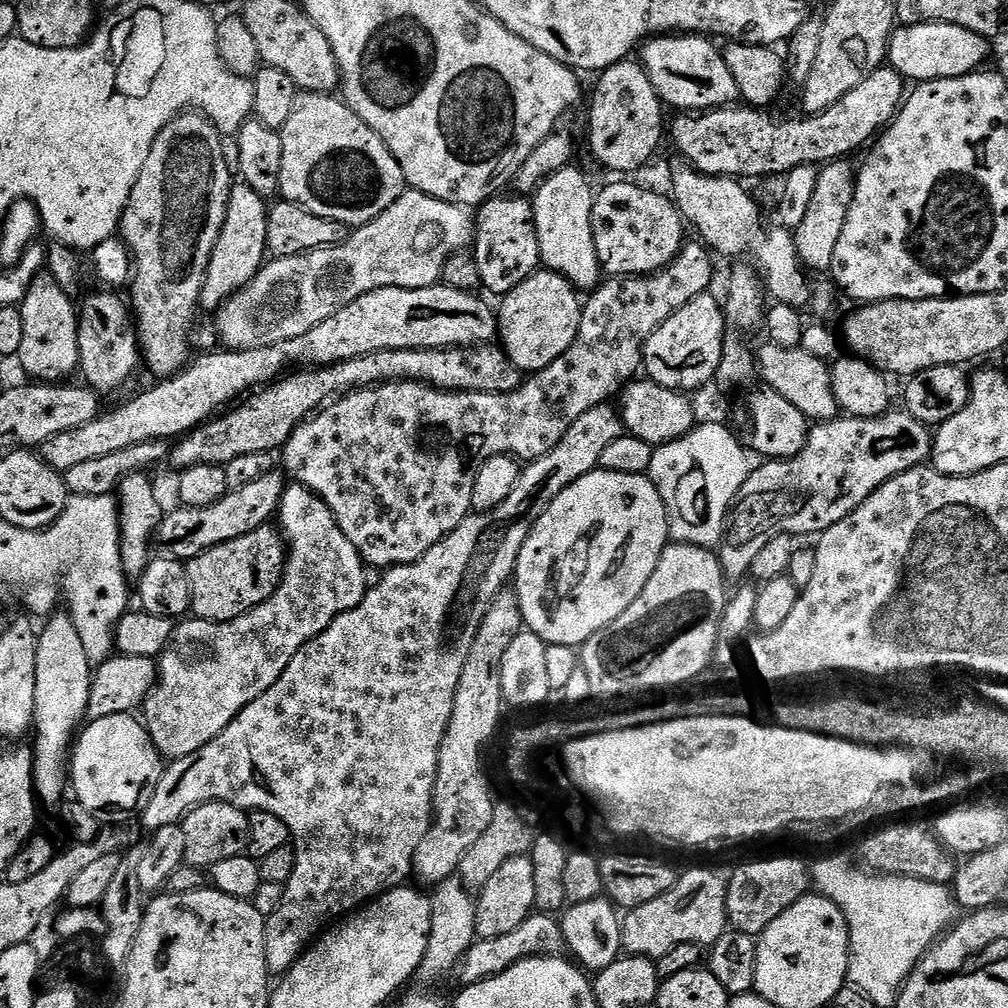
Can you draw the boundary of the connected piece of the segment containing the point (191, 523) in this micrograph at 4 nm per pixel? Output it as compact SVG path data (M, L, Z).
M277 470L258 478L258 482L250 482L250 486L231 489L221 500L210 506L177 507L177 512L169 511L164 521L160 523L158 540L168 547L165 549L177 560L185 562L193 560L222 542L242 538L242 534L250 534L254 530L265 527L271 521L268 519L271 516L273 519L279 513L280 499L284 496L285 487L285 473Z

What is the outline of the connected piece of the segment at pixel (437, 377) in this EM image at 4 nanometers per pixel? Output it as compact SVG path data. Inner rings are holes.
M492 342L470 348L447 350L439 348L385 350L346 362L316 366L311 370L296 370L267 385L263 390L249 395L243 403L236 406L241 408L233 407L208 420L203 426L193 428L179 441L181 444L177 448L171 449L170 461L172 460L176 470L187 470L196 464L226 466L242 454L276 452L283 449L298 425L304 423L309 416L321 411L326 402L343 396L345 392L354 392L358 388L371 388L374 384L382 384L390 380L419 380L422 384L430 384L449 392L506 394L520 388L522 373L517 367L510 367L508 355L504 353L503 347Z

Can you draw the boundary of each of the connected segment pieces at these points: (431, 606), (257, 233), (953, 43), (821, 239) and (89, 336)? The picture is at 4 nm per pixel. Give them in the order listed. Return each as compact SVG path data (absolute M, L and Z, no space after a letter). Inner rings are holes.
M611 403L599 404L586 410L586 414L582 414L582 418L578 418L578 422L574 422L574 426L570 426L570 430L562 438L562 442L558 442L558 446L554 446L554 450L550 450L550 454L531 461L521 471L517 485L514 486L514 490L504 502L490 512L470 514L449 536L442 538L442 542L438 542L438 546L426 550L426 554L422 554L422 558L418 558L418 562L400 564L396 568L387 569L383 573L380 583L369 587L368 591L365 592L362 602L358 606L354 606L354 610L334 618L334 622L330 622L330 626L326 626L326 630L322 630L322 634L318 634L310 643L302 646L302 650L298 650L298 654L294 654L290 666L286 666L286 670L282 670L278 682L274 682L274 686L270 686L270 690L266 690L258 698L254 698L254 702L250 702L250 706L243 708L232 720L232 724L226 726L226 730L222 730L222 734L218 734L218 738L214 738L209 744L202 746L202 750L189 756L183 756L180 760L173 760L165 767L161 780L153 792L153 797L150 798L149 804L146 805L142 813L142 819L144 819L144 824L148 830L155 830L171 824L179 825L184 817L192 809L197 808L199 804L209 804L215 800L221 800L234 805L236 808L243 808L252 812L269 812L274 814L274 818L282 818L282 822L286 822L290 844L296 854L296 861L294 862L294 874L290 874L288 883L284 885L284 901L280 903L278 910L274 910L272 916L267 917L264 926L266 966L269 973L286 974L289 972L296 965L297 960L304 955L309 945L325 929L335 925L341 918L363 909L365 905L383 896L385 892L401 887L407 881L404 879L413 875L412 859L422 842L422 838L432 827L434 815L432 811L432 787L436 781L440 743L444 740L444 732L448 729L448 723L452 717L454 694L458 690L458 678L462 678L462 666L466 666L466 658L470 655L470 646L474 646L474 634L478 634L478 626L482 626L482 618L486 618L486 610L490 610L494 598L498 593L505 591L507 584L504 583L507 580L509 583L513 579L518 554L522 550L530 530L538 522L538 518L542 518L542 514L546 514L550 502L554 502L554 498L558 498L558 494L562 494L562 490L566 490L566 486L578 482L578 478L582 478L586 474L597 471L600 468L600 459L606 451L606 446L610 446L610 442L614 442L614 438L622 435L625 435L624 422L620 418L619 411Z
M233 183L226 222L222 226L222 234L214 246L214 254L210 258L210 266L204 283L205 305L219 306L230 299L240 288L245 288L260 273L266 263L268 251L268 210L265 197L259 196L248 184Z
M905 24L897 27L888 42L887 63L895 68L905 81L945 80L969 76L981 67L988 56L989 37L979 36L953 24Z
M845 158L834 160L819 171L820 177L814 188L814 199L810 202L810 210L806 210L806 218L794 229L796 249L800 255L801 265L805 269L813 268L816 272L827 273L832 267L834 250L838 246L838 238L842 234L842 226L846 226L850 206L856 189L857 169L852 168L853 161Z
M100 290L104 292L92 292L78 308L78 350L80 351L79 375L84 375L83 383L96 389L101 394L116 392L123 384L132 380L136 367L141 367L142 353L140 341L134 323L133 313L127 299L120 297L116 290Z

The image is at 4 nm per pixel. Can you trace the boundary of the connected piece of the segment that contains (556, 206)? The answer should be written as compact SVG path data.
M576 166L558 170L558 174L543 183L531 197L541 265L549 272L563 274L578 290L595 290L602 283L602 269L598 250L594 246L592 225L595 201L594 187Z

